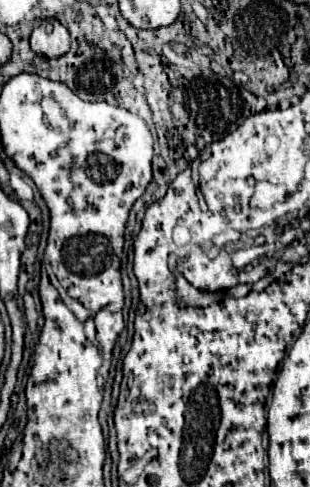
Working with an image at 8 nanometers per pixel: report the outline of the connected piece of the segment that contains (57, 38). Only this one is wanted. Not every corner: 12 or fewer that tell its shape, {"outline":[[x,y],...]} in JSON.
{"outline":[[47,18],[31,34],[31,50],[59,58],[69,50],[69,32]]}

